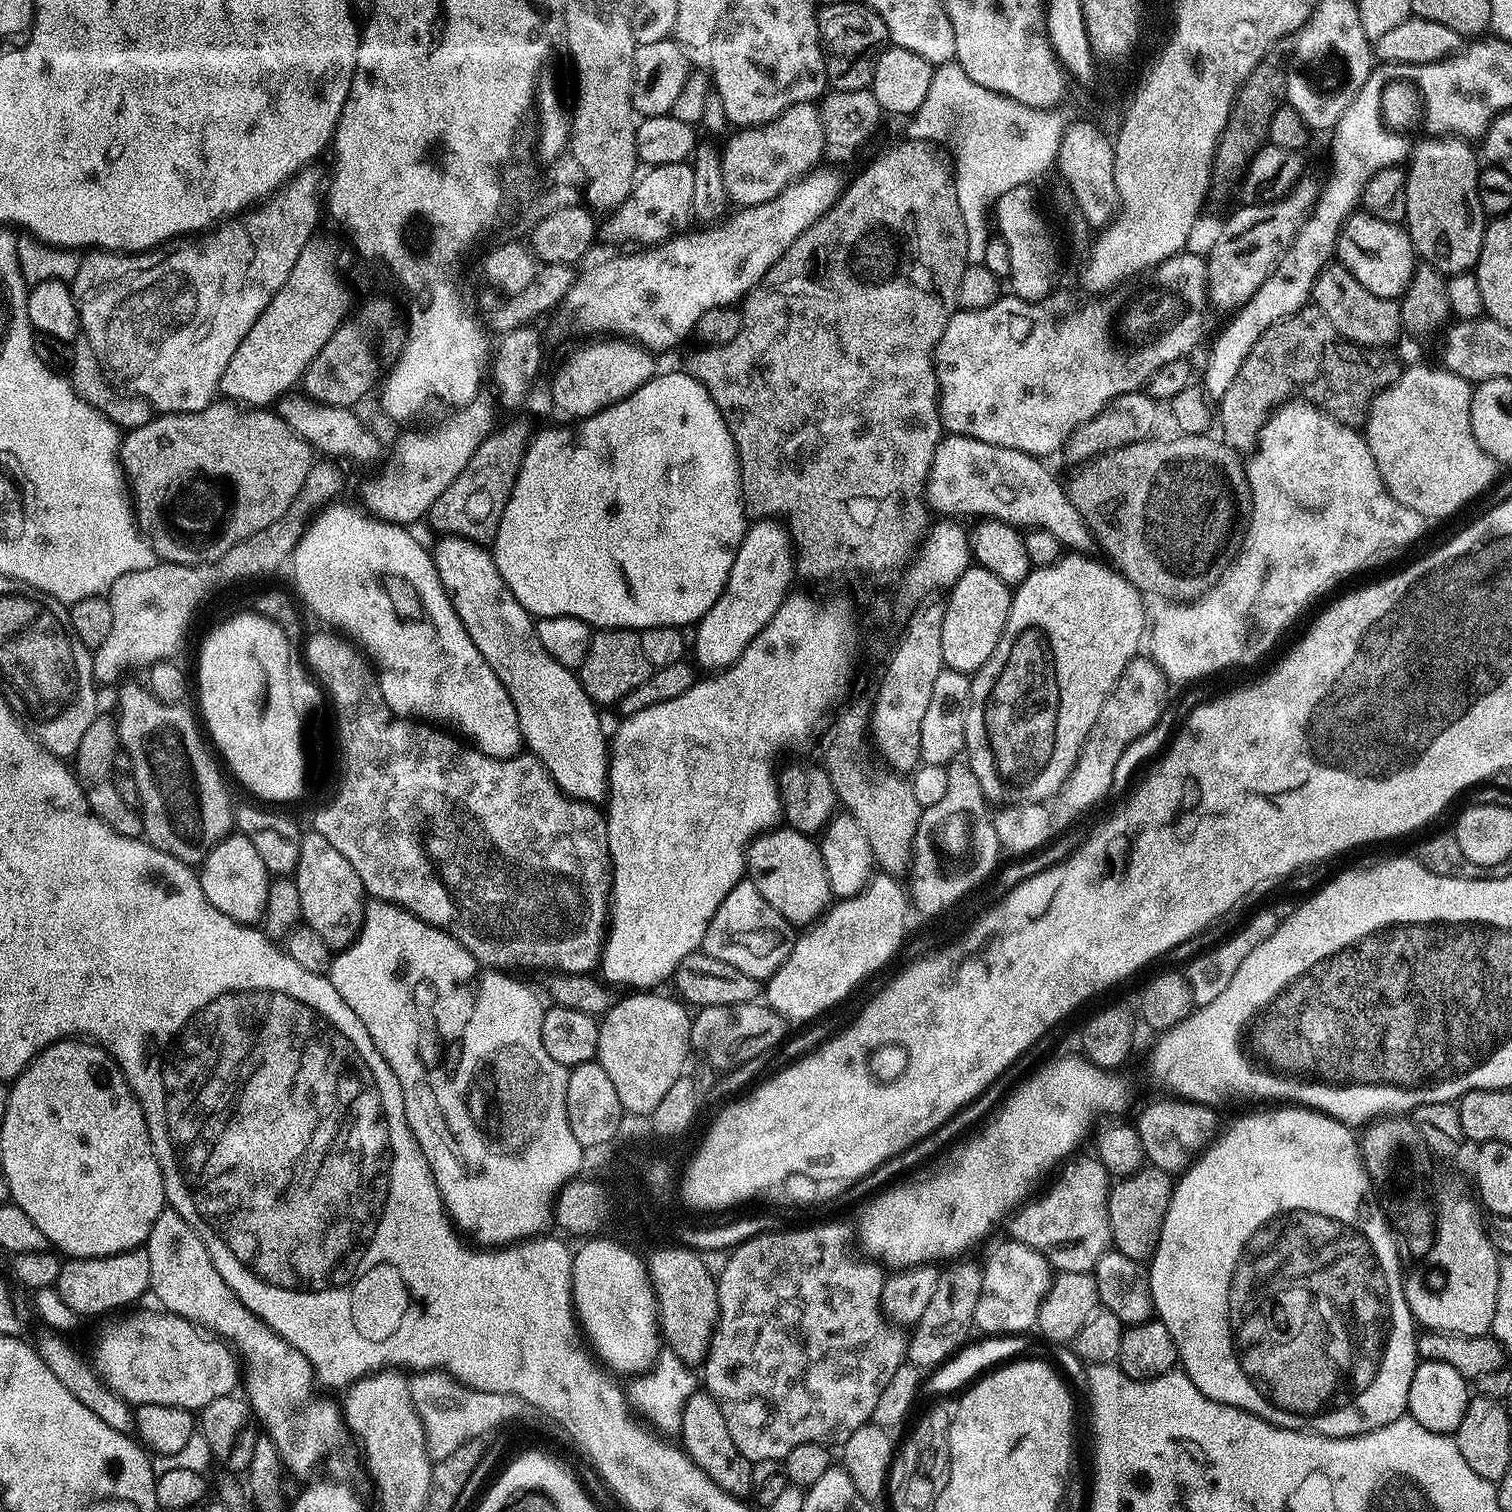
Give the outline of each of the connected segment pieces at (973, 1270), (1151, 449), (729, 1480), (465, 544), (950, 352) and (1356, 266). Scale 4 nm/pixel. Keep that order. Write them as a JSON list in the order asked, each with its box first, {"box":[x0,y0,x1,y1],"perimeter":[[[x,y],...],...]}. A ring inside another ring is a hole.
[{"box":[907,1262,984,1370],"perimeter":[[[960,1262],[949,1263],[947,1265],[949,1268],[940,1272],[938,1282],[934,1286],[934,1295],[930,1297],[930,1303],[927,1304],[920,1321],[911,1329],[912,1336],[910,1332],[907,1337],[907,1363],[921,1370],[938,1368],[945,1360],[955,1356],[961,1348],[965,1347],[969,1339],[967,1338],[968,1328],[973,1327],[972,1315],[974,1306],[978,1306],[984,1274],[979,1263],[956,1263]]]},{"box":[1066,435,1233,602],"perimeter":[[[1173,435],[1173,440],[1156,440],[1149,438],[1139,440],[1133,444],[1127,444],[1121,448],[1115,448],[1113,452],[1101,452],[1099,456],[1093,456],[1091,460],[1081,463],[1080,468],[1069,480],[1066,480],[1066,491],[1074,510],[1084,519],[1084,524],[1092,534],[1092,539],[1097,545],[1104,547],[1104,552],[1109,556],[1111,567],[1122,573],[1141,594],[1152,596],[1168,596],[1173,601],[1180,602],[1185,598],[1195,598],[1200,595],[1202,585],[1200,579],[1212,568],[1224,539],[1228,536],[1228,520],[1232,516],[1232,496],[1228,493],[1228,471],[1232,468],[1233,449],[1219,439],[1211,440],[1211,435],[1185,436]]]},{"box":[680,1390,748,1494],"perimeter":[[[697,1390],[680,1410],[680,1440],[683,1451],[695,1462],[723,1492],[744,1494],[748,1492],[746,1461],[734,1446],[730,1432],[726,1430],[726,1420],[716,1397],[706,1390]]]},{"box":[432,537,610,806],"perimeter":[[[459,537],[442,538],[434,551],[432,560],[440,575],[444,592],[450,598],[453,610],[470,642],[478,650],[498,682],[508,692],[512,706],[516,711],[516,722],[520,727],[520,739],[523,747],[548,773],[548,779],[567,799],[596,806],[608,795],[608,758],[610,744],[600,725],[601,713],[597,705],[581,687],[577,673],[570,668],[563,668],[557,660],[538,651],[534,643],[534,620],[525,611],[504,585],[504,580],[496,570],[491,555],[483,547]]]},{"box":[934,250,1210,458],"perimeter":[[[1185,250],[1153,269],[1107,289],[1107,292],[1110,294],[1107,300],[1120,300],[1120,310],[1122,306],[1124,310],[1136,310],[1136,324],[1146,326],[1146,340],[1138,350],[1126,348],[1128,340],[1122,340],[1122,346],[1116,348],[1116,342],[1120,340],[1112,340],[1112,332],[1110,342],[1106,342],[1106,314],[1098,312],[1108,310],[1108,304],[1102,302],[1102,294],[1093,295],[1094,310],[1088,310],[1084,316],[1080,314],[1076,320],[1070,320],[1070,310],[1086,310],[1088,306],[1066,306],[1074,304],[1074,294],[1060,290],[1041,300],[1023,300],[1021,296],[1006,294],[985,308],[953,311],[942,338],[936,343],[934,357],[943,427],[957,436],[969,436],[994,446],[1010,446],[1010,450],[1022,450],[1031,456],[1048,458],[1051,452],[1067,445],[1074,430],[1094,419],[1113,400],[1127,392],[1143,389],[1155,372],[1166,366],[1166,362],[1187,357],[1192,354],[1188,352],[1199,346],[1204,327],[1208,324],[1210,305],[1208,265],[1203,255],[1195,256],[1192,250]],[[1050,318],[1060,318],[1064,322],[1060,332],[1056,326],[1050,330]]]},{"box":[1335,210,1418,300],"perimeter":[[[1357,210],[1345,220],[1336,238],[1335,259],[1343,264],[1370,294],[1378,294],[1378,298],[1396,300],[1403,296],[1409,278],[1415,270],[1418,257],[1412,247],[1412,239],[1400,224],[1382,222],[1382,218],[1374,218],[1369,212]]]}]

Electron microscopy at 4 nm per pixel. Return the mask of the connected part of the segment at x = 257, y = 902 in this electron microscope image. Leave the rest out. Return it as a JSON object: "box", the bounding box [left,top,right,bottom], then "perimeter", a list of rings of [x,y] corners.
{"box":[198,834,270,926],"perimeter":[[[229,834],[219,840],[200,861],[198,877],[202,894],[219,912],[249,926],[261,919],[270,873],[262,858],[258,858],[258,852],[248,837]]]}

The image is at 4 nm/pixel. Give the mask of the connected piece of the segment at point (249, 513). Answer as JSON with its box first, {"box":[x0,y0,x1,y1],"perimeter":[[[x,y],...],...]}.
{"box":[118,403,314,564],"perimeter":[[[208,403],[200,412],[156,414],[142,426],[123,433],[118,449],[118,464],[122,469],[123,479],[124,476],[128,479],[127,491],[130,493],[131,507],[134,509],[134,524],[140,536],[152,548],[153,554],[165,564],[213,564],[215,560],[222,558],[222,554],[226,554],[226,550],[250,538],[250,534],[258,534],[258,530],[266,530],[266,526],[282,519],[297,503],[300,491],[303,490],[306,482],[306,474],[314,463],[313,451],[280,419],[279,415],[272,413],[271,416],[268,413],[271,411],[268,410],[241,410],[231,403],[220,403],[224,404]]]}

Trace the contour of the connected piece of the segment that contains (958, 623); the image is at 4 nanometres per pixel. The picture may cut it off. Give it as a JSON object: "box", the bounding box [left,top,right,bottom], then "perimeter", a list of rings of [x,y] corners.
{"box":[942,566,1013,674],"perimeter":[[[969,566],[951,585],[949,596],[946,596],[944,617],[942,618],[942,658],[944,667],[959,672],[975,674],[994,654],[998,638],[1006,626],[1010,614],[1013,589],[1002,583],[990,570],[979,566]]]}

